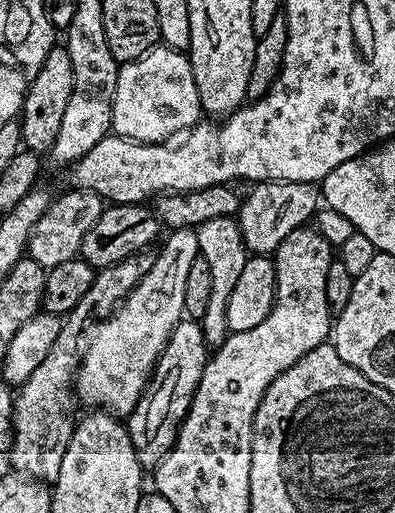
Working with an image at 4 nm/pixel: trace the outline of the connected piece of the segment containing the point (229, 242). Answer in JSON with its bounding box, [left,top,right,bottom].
[195,216,250,348]

